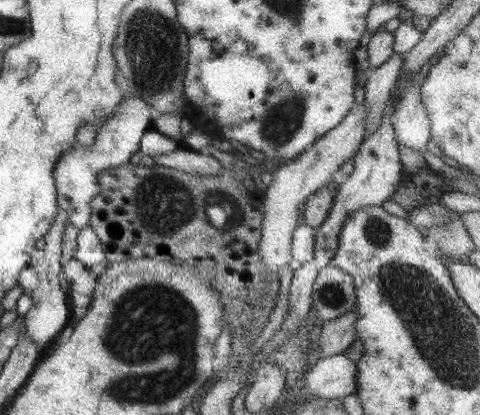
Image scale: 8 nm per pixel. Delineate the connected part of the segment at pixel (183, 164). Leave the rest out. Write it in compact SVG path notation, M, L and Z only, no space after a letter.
M184 146L161 156L153 156L153 159L157 165L173 168L181 172L200 174L205 177L208 174L215 176L224 169L219 160L212 155L204 151L188 150Z

